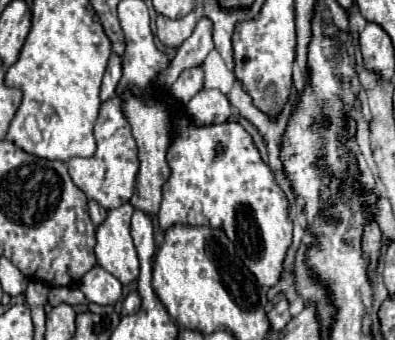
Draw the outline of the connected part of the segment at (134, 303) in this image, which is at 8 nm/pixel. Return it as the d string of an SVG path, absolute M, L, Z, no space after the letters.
M129 293L129 295L127 295L127 297L123 300L121 315L131 315L135 313L135 311L139 311L139 307L141 307L139 293Z

